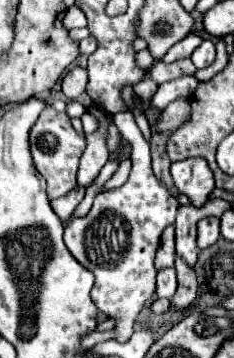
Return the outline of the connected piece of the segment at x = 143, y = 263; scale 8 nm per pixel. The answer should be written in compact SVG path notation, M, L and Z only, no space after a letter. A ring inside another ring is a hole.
M117 113L113 115L113 123L133 147L131 175L123 187L101 191L85 217L73 217L65 225L65 245L95 275L91 299L103 315L115 319L115 339L127 341L133 335L133 323L145 301L155 293L155 253L163 229L175 223L177 199L153 175L149 143L143 139L133 113Z

